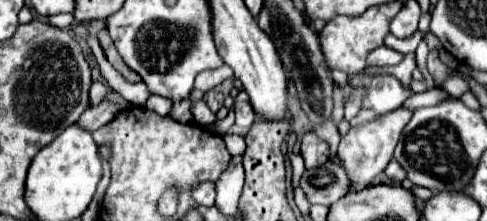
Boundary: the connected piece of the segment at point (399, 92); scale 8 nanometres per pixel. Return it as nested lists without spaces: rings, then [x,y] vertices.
[[[364,76],[364,78],[352,78],[350,86],[344,86],[344,100],[348,98],[348,94],[352,92],[354,86],[366,88],[362,108],[372,108],[376,112],[396,110],[412,94],[394,76]]]

